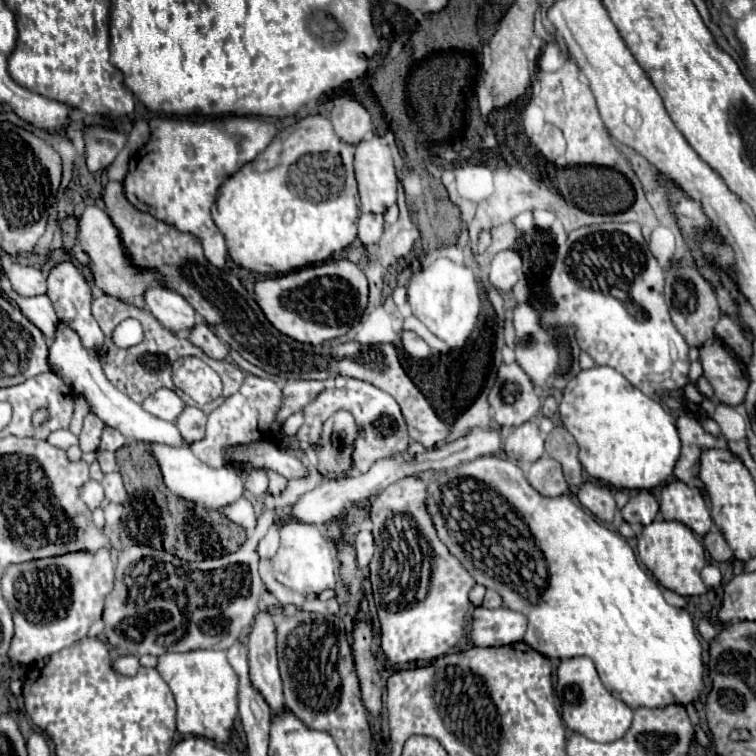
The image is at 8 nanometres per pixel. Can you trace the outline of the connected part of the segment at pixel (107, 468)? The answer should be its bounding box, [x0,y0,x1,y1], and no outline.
[98,453,118,473]

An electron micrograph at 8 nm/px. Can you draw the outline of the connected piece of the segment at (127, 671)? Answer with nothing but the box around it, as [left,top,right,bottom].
[112,655,140,677]

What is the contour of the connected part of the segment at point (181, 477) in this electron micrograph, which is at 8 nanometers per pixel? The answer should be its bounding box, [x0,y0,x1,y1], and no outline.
[146,443,244,507]

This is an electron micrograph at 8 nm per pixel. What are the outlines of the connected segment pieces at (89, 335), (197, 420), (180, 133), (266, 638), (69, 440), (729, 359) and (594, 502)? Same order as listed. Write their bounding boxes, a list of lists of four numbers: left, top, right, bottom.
[[46,261,104,351],[174,407,206,445],[124,117,276,267],[248,609,282,711],[46,431,78,449],[700,337,748,407],[578,483,618,523]]

